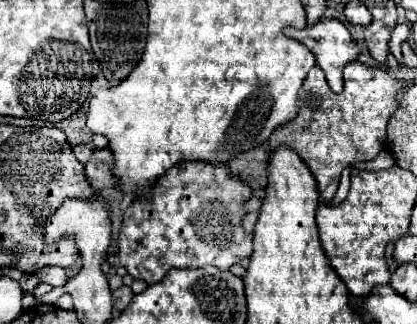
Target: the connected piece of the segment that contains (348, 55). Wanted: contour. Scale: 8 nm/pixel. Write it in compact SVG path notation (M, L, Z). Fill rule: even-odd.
M320 20L318 24L304 30L284 28L284 32L286 36L306 44L306 48L314 54L316 64L324 70L332 92L340 94L344 86L342 68L346 62L358 60L358 46L350 38L346 26L338 20Z

